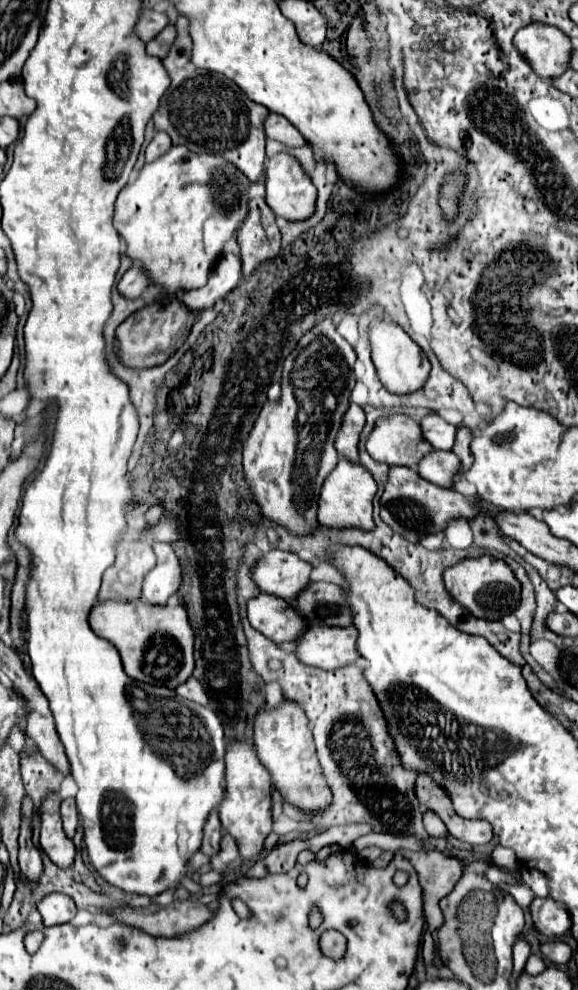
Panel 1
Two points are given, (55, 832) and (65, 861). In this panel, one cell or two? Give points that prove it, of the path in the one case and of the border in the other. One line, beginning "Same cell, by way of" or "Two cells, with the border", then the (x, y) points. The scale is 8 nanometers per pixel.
Same cell, by way of (62, 847)

